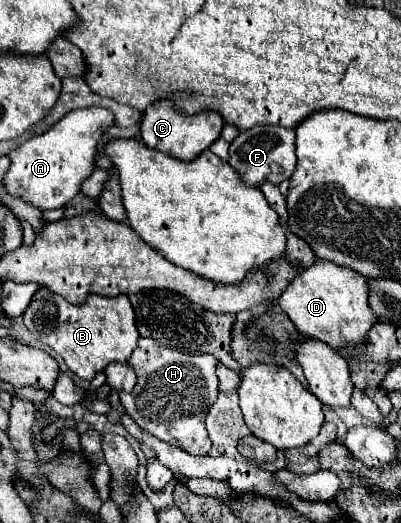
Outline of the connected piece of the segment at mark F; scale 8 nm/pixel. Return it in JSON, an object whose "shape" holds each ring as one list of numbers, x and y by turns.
{"shape":[[257,125,239,133,229,147,229,165,233,165,241,181,249,187,259,187,265,181,279,185,285,179,291,179,295,171,295,131,273,125]]}

